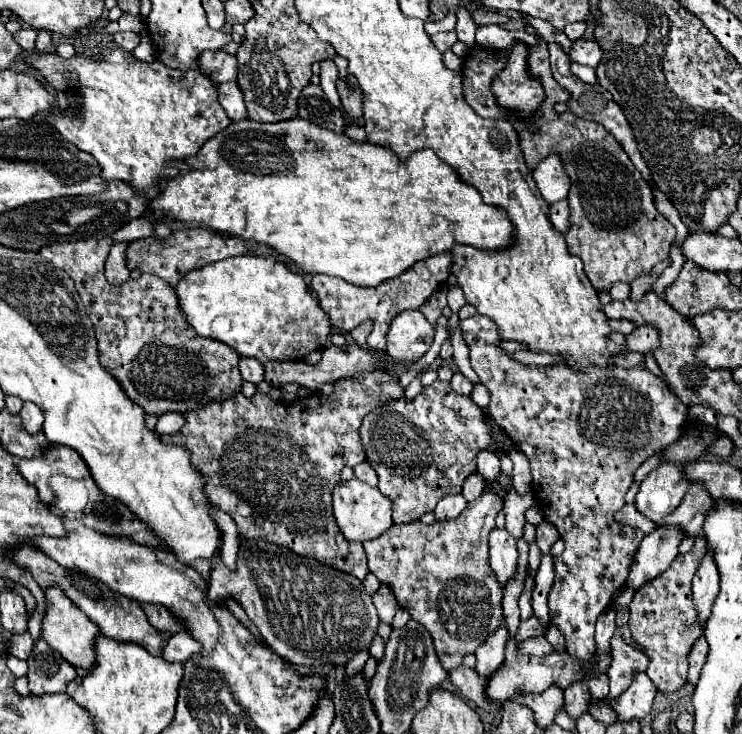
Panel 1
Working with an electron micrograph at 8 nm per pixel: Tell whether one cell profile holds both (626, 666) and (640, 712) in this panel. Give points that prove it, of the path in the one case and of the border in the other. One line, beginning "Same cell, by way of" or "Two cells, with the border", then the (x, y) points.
Two cells, with the border (608, 697), (611, 700), (616, 700), (629, 688), (637, 672), (646, 671)

